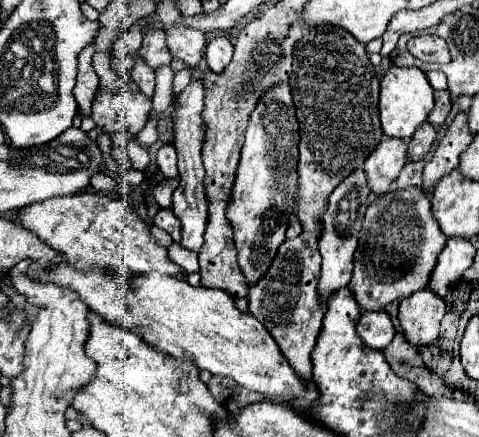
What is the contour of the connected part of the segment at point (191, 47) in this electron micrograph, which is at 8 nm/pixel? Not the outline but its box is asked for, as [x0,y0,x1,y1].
[167,25,207,67]

